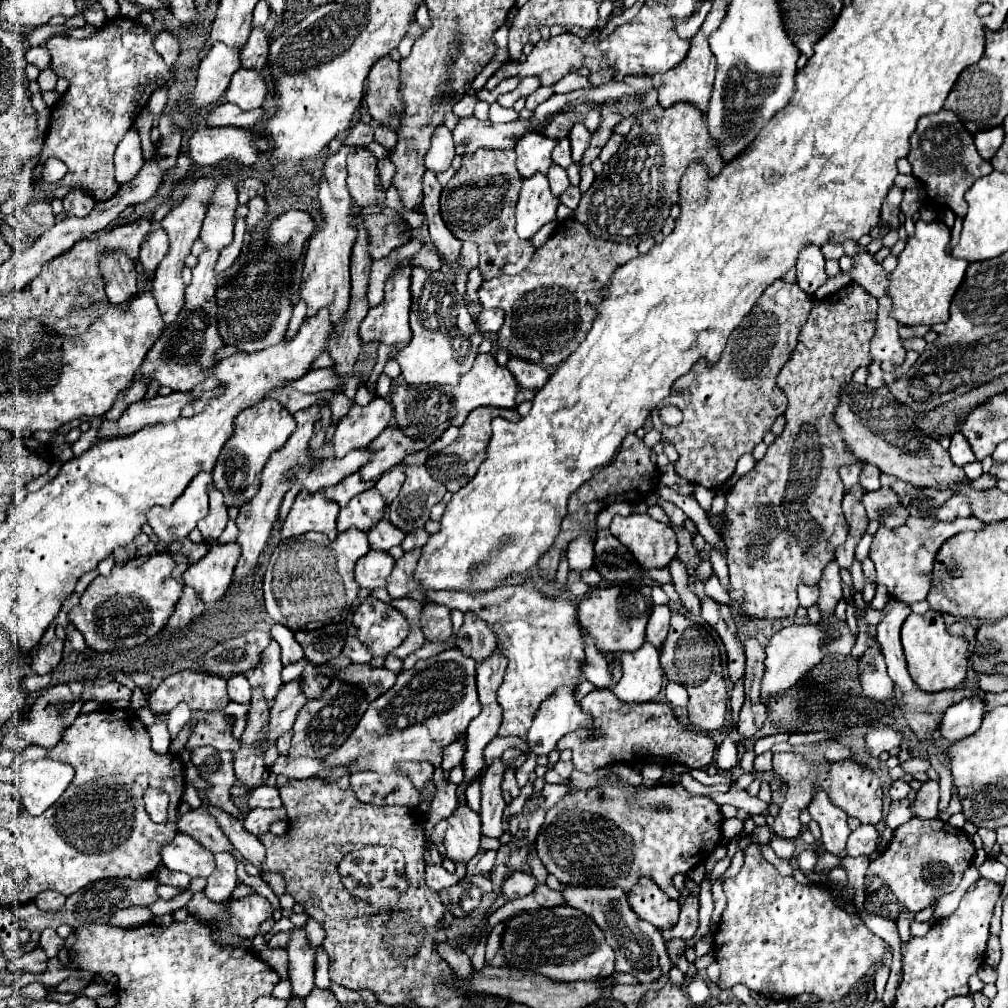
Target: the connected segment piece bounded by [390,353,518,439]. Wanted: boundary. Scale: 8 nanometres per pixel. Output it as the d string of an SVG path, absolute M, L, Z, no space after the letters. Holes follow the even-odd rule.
M478 355L474 361L474 367L460 377L460 383L456 387L438 387L438 385L422 385L422 387L410 387L408 383L398 385L390 393L390 403L394 407L394 419L396 425L402 429L404 435L410 439L438 439L450 425L462 425L468 413L476 407L492 405L492 407L516 407L514 395L518 393L518 385L512 377L512 373L506 367L500 367L494 359L494 355ZM444 393L450 399L450 405L444 405Z

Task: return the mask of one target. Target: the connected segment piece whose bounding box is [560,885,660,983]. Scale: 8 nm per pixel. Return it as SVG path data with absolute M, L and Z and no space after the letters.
M562 885L560 893L570 907L580 909L586 915L590 915L594 919L594 923L606 933L606 941L616 953L616 971L630 973L642 983L656 981L660 977L658 953L654 951L652 941L638 929L638 915L634 915L634 911L626 899L626 891L622 891L620 887Z

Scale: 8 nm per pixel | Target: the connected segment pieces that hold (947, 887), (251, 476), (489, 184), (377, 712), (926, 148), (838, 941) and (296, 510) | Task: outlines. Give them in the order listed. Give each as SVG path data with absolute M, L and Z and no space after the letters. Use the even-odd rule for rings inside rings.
M914 815L908 823L894 829L886 851L870 863L868 877L878 875L908 911L918 913L958 887L964 869L972 863L972 857L974 845L962 829L956 829L938 817L920 819Z
M264 399L258 405L242 411L242 415L238 415L234 423L234 435L222 449L212 475L214 485L224 493L224 503L228 507L242 507L256 495L264 463L274 451L286 445L288 437L296 429L296 421L276 399Z
M482 149L472 155L462 157L462 167L458 173L448 181L448 185L442 189L440 197L440 213L446 223L446 227L458 237L458 239L470 239L476 241L480 247L480 271L484 279L492 279L498 275L516 275L524 271L534 255L534 247L530 241L524 241L514 231L514 207L518 201L518 193L522 187L522 177L516 169L510 171L508 177L508 161L516 161L516 151L510 149L510 159L506 155L508 151L490 151ZM486 179L484 185L476 185L476 181Z
M458 647L442 651L430 659L420 659L416 667L404 671L398 675L394 687L380 695L376 701L372 701L356 725L356 729L350 733L346 743L342 747L334 749L330 755L322 757L324 769L316 773L314 777L324 781L324 783L336 783L342 777L350 777L354 773L362 771L374 771L380 775L390 775L398 773L396 765L402 761L428 761L434 765L434 769L440 769L442 763L442 751L446 745L454 743L458 737L466 733L468 723L478 715L480 703L478 703L478 693L476 693L476 683L474 683L474 671L476 663L470 657L464 657Z
M938 111L932 115L926 115L918 121L918 127L914 131L914 135L910 137L910 153L908 153L908 161L914 167L914 177L926 185L928 195L944 205L948 205L956 215L964 217L968 203L964 201L964 193L966 189L972 187L972 183L984 175L988 175L992 171L990 161L982 159L974 147L972 135L964 129L964 125L960 123L960 119L956 117L956 113L952 111ZM940 167L950 167L950 169L940 169ZM926 171L936 173L936 171L944 171L944 177L936 179L932 177L930 181L926 181Z
M756 845L744 851L746 859L740 873L732 879L724 879L724 893L728 905L722 913L718 929L714 933L714 957L720 965L720 989L732 989L736 983L744 983L750 991L762 993L770 1001L794 999L802 993L818 995L822 1001L842 1001L852 989L860 987L876 959L882 963L885 943L876 937L860 917L852 917L834 903L834 891L828 883L796 883L794 877L784 877L778 869L756 857Z
M304 491L298 493L282 529L282 539L290 539L308 531L320 531L330 537L330 541L338 535L336 533L336 517L338 517L338 505L334 501L328 501L322 491L308 495Z

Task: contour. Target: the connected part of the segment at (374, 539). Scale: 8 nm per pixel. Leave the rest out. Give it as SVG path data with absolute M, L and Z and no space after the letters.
M382 519L380 523L376 523L374 527L368 529L368 541L372 549L378 551L388 551L394 545L400 545L404 539L404 533L398 531L388 519Z

